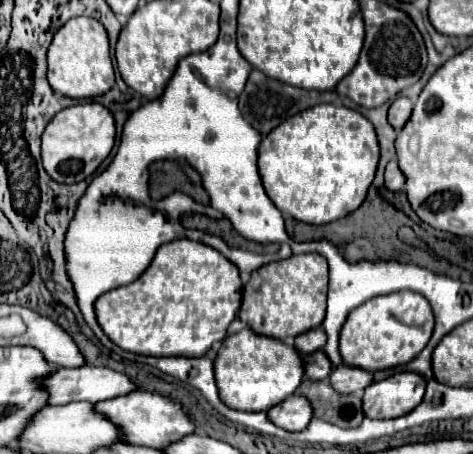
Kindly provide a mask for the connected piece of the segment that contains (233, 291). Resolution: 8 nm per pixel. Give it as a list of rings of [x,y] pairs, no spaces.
[[[175,239],[157,249],[151,265],[143,271],[143,275],[137,281],[103,293],[95,303],[95,313],[105,335],[125,351],[155,357],[169,355],[201,357],[213,347],[213,343],[223,341],[227,337],[227,327],[231,325],[233,319],[237,319],[241,299],[243,299],[243,281],[239,277],[239,269],[227,257],[223,257],[217,249],[207,247],[203,243]]]

